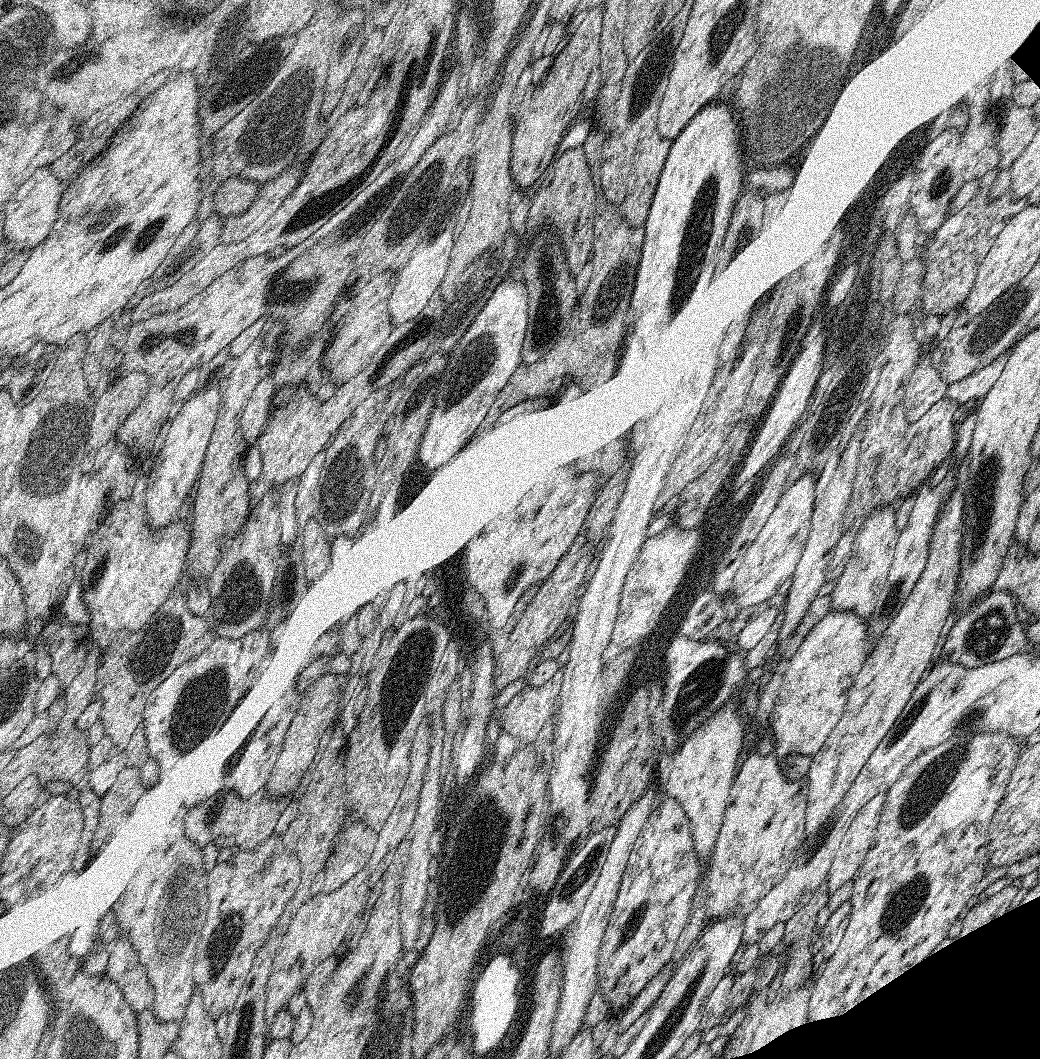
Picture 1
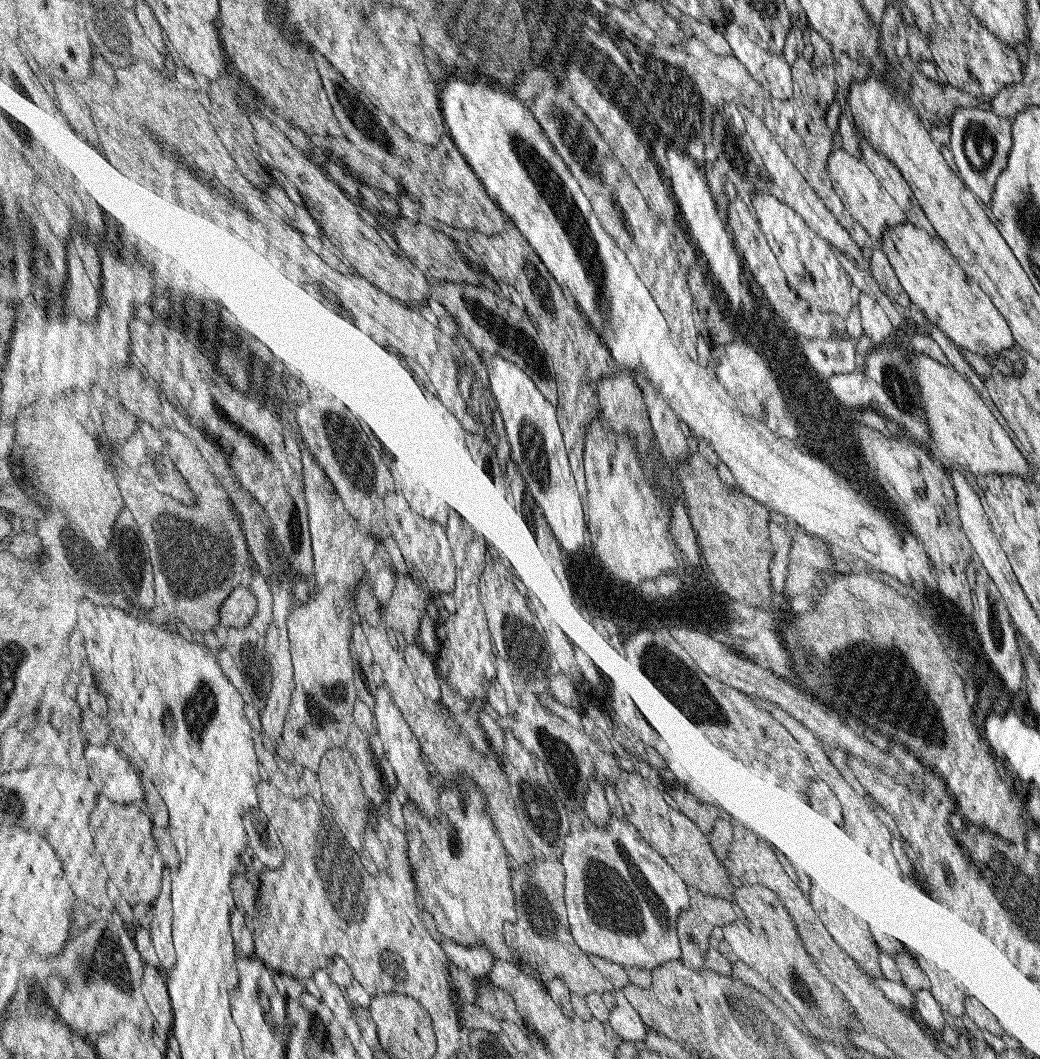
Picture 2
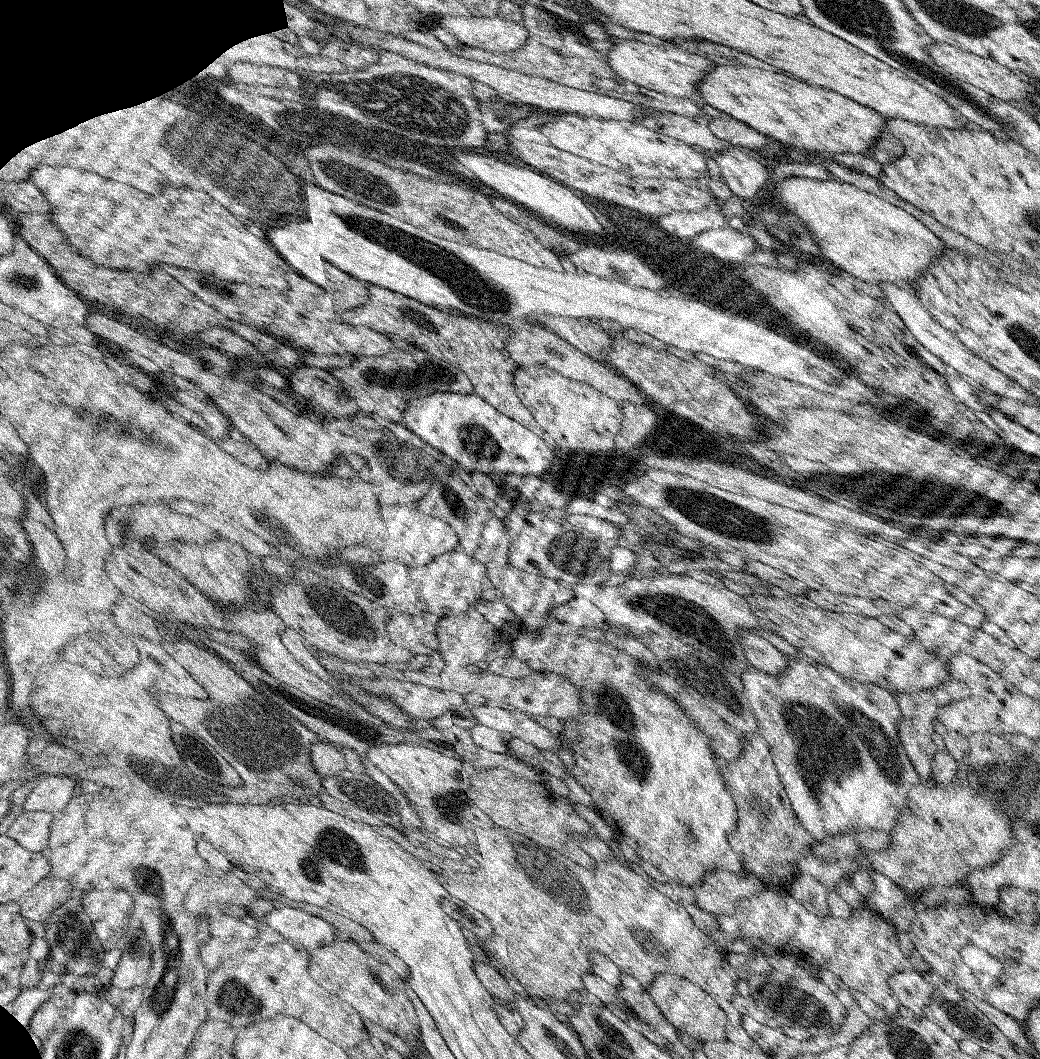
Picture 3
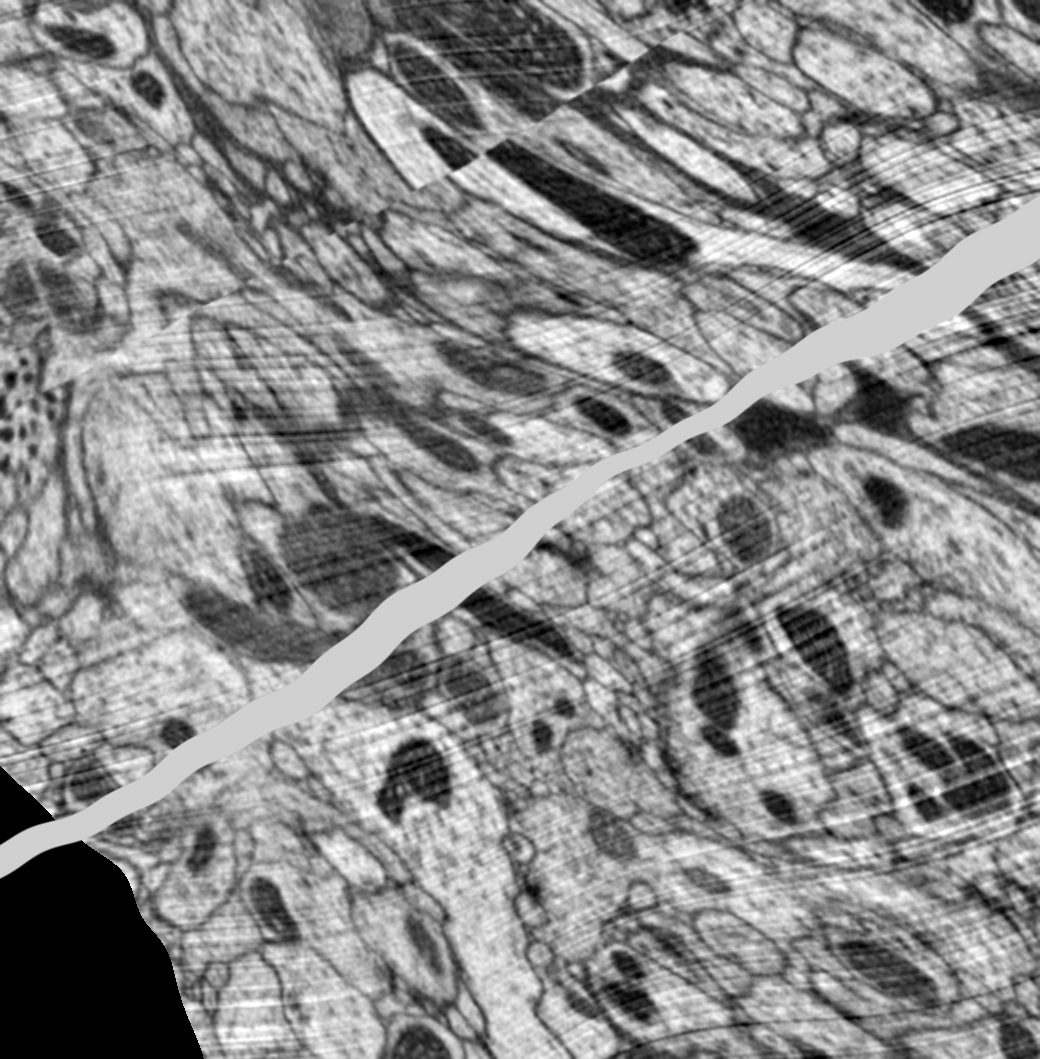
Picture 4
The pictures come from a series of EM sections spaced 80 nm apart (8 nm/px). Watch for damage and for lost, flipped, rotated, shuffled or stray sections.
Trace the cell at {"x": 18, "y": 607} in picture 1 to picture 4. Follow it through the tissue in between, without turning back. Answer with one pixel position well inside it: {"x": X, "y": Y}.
{"x": 737, "y": 941}

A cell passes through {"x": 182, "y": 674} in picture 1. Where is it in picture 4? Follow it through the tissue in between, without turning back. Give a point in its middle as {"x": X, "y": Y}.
{"x": 948, "y": 776}

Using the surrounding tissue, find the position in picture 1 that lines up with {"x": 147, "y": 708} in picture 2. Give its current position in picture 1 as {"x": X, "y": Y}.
{"x": 105, "y": 199}

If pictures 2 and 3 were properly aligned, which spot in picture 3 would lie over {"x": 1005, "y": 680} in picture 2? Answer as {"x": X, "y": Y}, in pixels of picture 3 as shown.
{"x": 1033, "y": 450}

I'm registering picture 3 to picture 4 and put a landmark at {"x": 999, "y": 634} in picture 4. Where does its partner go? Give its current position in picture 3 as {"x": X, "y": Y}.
{"x": 913, "y": 626}

